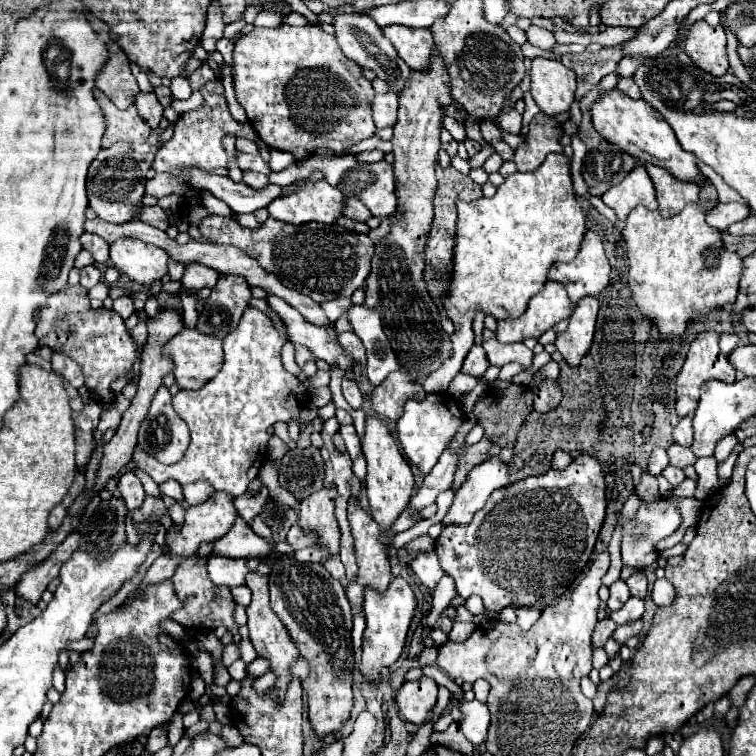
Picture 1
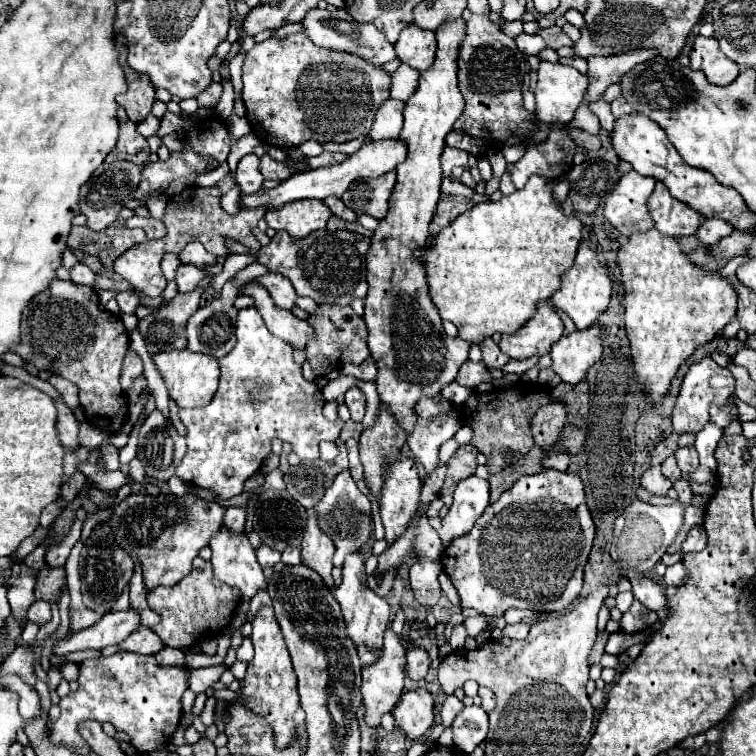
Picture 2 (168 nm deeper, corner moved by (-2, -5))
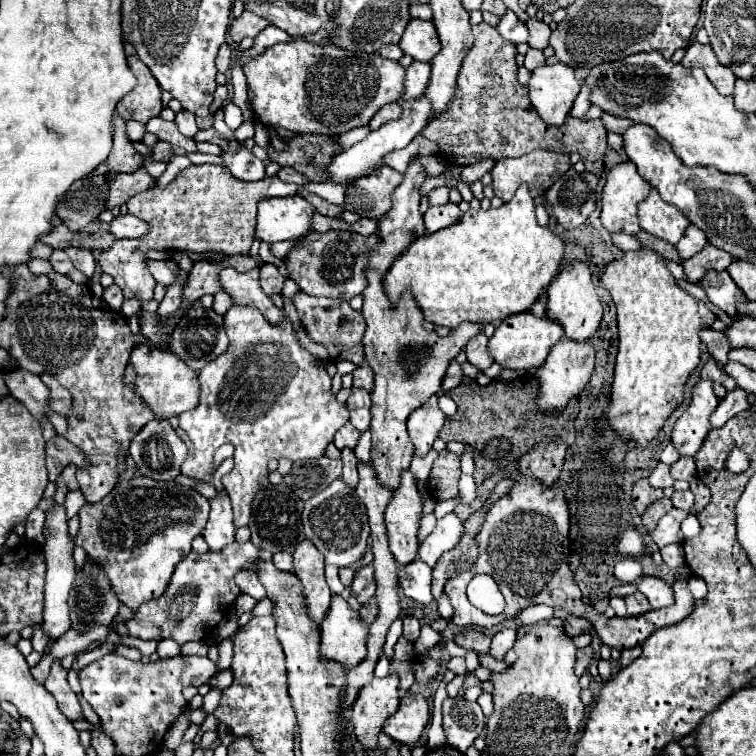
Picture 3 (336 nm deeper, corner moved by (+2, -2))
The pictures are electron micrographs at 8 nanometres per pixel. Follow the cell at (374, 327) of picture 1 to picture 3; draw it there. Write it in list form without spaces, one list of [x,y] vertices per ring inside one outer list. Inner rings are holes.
[[[366,430],[366,432],[360,436],[358,446],[354,448],[356,458],[358,458],[358,460],[370,460],[370,450],[372,450],[372,442],[370,442],[370,430]]]

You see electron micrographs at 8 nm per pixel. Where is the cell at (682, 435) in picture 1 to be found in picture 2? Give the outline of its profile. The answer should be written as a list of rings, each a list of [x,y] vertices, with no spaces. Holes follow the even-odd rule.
[[[682,447],[682,449],[676,449],[676,459],[678,459],[678,467],[682,473],[692,473],[696,471],[698,467],[698,455],[696,455],[696,449],[694,447]]]

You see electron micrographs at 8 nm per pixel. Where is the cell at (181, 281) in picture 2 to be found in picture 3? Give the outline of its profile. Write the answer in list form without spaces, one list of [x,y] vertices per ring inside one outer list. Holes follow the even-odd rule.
[[[148,260],[148,268],[150,268],[154,280],[164,286],[170,286],[178,280],[180,266],[172,260]]]

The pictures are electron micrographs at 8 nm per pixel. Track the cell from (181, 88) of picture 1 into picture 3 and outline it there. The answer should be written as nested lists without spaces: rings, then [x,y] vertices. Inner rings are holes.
[[[184,108],[176,114],[176,120],[174,120],[174,122],[178,124],[178,130],[180,130],[184,136],[194,138],[194,134],[198,132],[198,126],[196,126],[194,116],[192,116],[188,110],[184,110]]]

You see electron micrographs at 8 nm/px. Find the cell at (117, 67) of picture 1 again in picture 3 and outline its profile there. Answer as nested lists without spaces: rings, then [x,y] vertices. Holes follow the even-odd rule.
[[[124,42],[124,50],[126,50],[128,66],[138,80],[138,86],[118,102],[116,110],[122,114],[124,120],[138,120],[146,124],[152,116],[158,116],[162,110],[160,86],[152,76],[152,72],[148,70],[148,66],[144,66],[142,60],[138,58],[134,46]]]

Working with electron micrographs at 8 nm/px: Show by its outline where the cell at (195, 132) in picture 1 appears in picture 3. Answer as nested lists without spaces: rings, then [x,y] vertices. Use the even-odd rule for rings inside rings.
[[[144,168],[132,174],[114,174],[110,180],[110,196],[108,196],[108,208],[126,204],[126,200],[138,192],[144,192],[148,188],[156,186],[156,178],[150,174],[144,174]]]

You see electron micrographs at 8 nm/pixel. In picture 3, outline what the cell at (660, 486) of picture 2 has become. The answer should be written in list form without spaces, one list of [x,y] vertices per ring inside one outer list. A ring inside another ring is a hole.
[[[640,478],[640,480],[634,484],[634,492],[632,492],[636,512],[642,514],[648,504],[652,504],[654,500],[660,500],[662,496],[664,496],[662,490],[660,490],[660,488],[652,488],[652,486],[648,484],[648,478]]]

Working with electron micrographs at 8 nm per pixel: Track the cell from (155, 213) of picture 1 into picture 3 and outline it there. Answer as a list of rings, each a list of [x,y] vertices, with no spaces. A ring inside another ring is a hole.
[[[126,214],[126,216],[116,216],[110,224],[110,232],[116,238],[142,238],[148,232],[148,224],[144,220]]]

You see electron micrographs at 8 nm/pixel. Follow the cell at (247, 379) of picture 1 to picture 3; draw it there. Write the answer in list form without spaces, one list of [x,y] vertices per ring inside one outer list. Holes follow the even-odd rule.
[[[232,306],[224,314],[224,326],[230,338],[228,350],[212,360],[208,366],[204,366],[204,370],[200,370],[200,404],[194,410],[178,416],[180,428],[186,430],[192,442],[192,452],[182,464],[182,474],[202,482],[212,482],[216,470],[214,452],[226,442],[234,444],[236,466],[230,474],[224,476],[224,488],[231,500],[234,524],[236,528],[240,528],[249,523],[250,506],[256,492],[262,488],[262,482],[266,480],[268,460],[280,456],[286,456],[290,460],[320,458],[326,444],[330,444],[334,434],[348,422],[348,410],[332,396],[332,380],[326,370],[322,366],[314,366],[314,356],[298,346],[290,320],[286,320],[282,326],[274,326],[262,316],[262,312],[258,312],[258,308]]]

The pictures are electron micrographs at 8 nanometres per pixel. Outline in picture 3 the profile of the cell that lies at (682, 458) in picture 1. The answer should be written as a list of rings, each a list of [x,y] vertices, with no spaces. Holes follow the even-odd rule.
[[[662,462],[656,464],[656,468],[654,468],[652,474],[648,476],[648,480],[650,480],[650,484],[652,484],[654,488],[668,488],[668,486],[674,484],[674,480],[672,480],[672,476],[670,476],[670,466],[668,466],[668,464],[662,464]]]

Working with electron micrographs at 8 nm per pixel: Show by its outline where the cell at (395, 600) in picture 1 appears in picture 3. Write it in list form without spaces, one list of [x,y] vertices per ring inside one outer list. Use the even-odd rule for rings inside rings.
[[[390,672],[384,678],[374,678],[366,684],[356,702],[352,704],[352,724],[356,738],[366,748],[376,748],[378,734],[388,716],[398,710],[400,694],[398,694],[398,676]]]

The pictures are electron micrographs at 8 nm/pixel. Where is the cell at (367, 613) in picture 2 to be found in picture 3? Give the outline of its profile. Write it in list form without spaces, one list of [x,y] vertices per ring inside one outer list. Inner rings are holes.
[[[334,594],[330,610],[320,624],[320,654],[344,664],[346,668],[354,668],[366,656],[368,628],[370,624],[360,618],[360,612],[352,610],[340,594]]]

